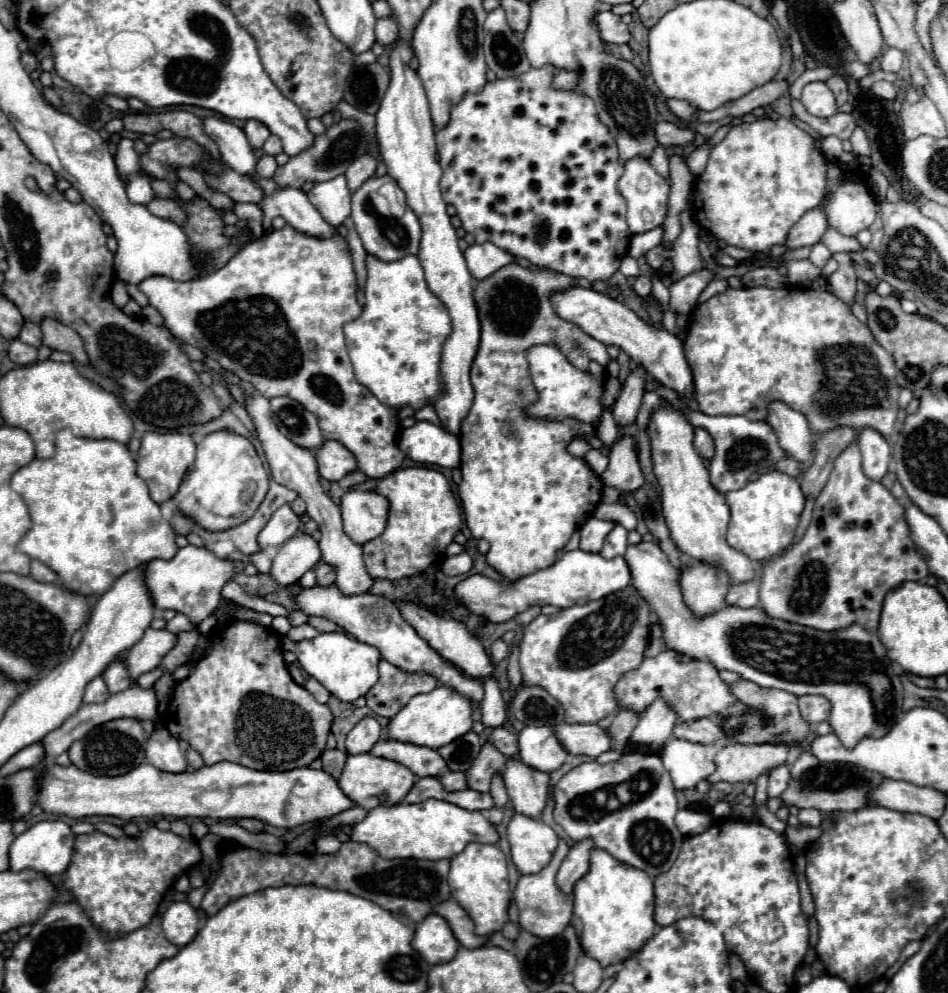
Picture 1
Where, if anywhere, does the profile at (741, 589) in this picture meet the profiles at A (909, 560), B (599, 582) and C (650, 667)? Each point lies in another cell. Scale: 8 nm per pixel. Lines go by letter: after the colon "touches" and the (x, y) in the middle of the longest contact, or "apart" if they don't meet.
A: touches (758, 590)
B: apart
C: apart

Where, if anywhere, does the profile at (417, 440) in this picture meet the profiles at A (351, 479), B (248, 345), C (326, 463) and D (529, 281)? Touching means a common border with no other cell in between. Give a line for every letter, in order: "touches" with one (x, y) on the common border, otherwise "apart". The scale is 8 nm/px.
A: apart
B: touches (397, 444)
C: apart
D: touches (460, 450)

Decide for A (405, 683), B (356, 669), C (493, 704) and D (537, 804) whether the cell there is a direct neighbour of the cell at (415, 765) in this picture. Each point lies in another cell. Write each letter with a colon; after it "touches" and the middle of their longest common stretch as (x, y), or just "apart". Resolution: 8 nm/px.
A: apart
B: apart
C: apart
D: apart

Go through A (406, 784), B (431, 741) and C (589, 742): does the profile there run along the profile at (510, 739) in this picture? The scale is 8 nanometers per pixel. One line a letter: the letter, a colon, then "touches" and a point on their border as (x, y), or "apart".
A: apart
B: apart
C: apart

